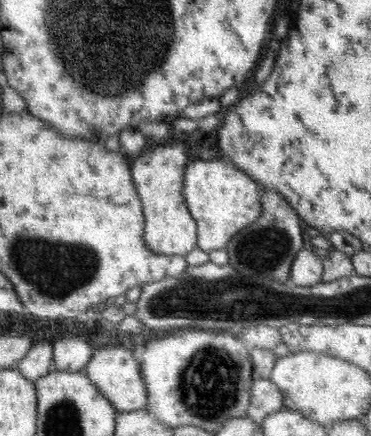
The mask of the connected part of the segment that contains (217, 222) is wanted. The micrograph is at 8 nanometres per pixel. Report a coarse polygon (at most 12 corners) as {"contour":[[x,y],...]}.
{"contour":[[225,159],[186,164],[197,246],[226,249],[262,212],[258,183]]}

